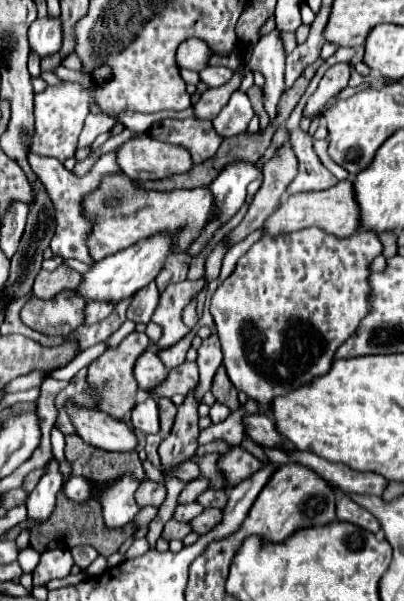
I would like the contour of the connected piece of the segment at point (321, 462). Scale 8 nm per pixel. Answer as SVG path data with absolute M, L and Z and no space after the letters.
M295 451L287 455L289 461L301 463L315 473L319 473L323 479L331 481L335 487L349 491L349 493L369 493L369 495L381 495L385 489L385 479L377 473L359 473L343 463L329 463L327 459L321 459L309 451Z

